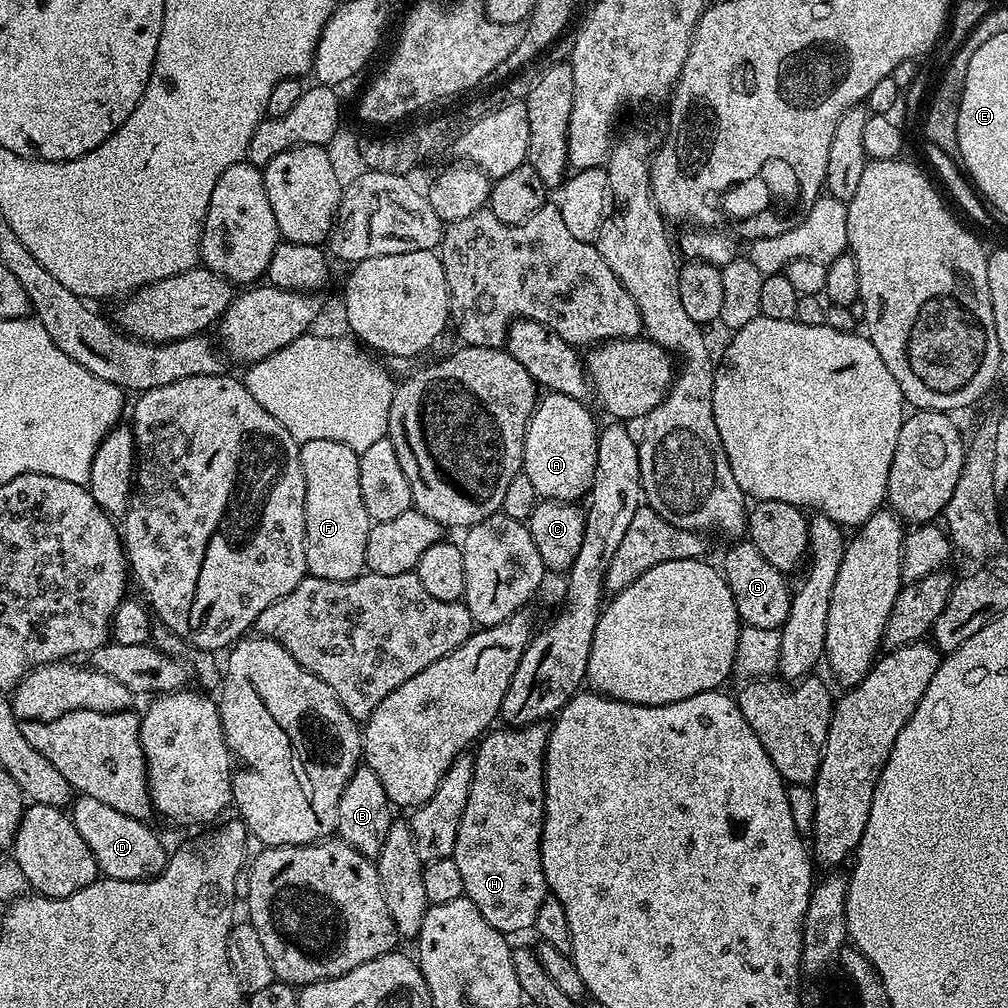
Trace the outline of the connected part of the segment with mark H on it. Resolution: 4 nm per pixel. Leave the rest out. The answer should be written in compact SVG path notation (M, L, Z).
M543 723L527 724L524 728L500 726L479 741L474 752L474 782L470 784L470 798L466 798L466 810L462 810L458 838L450 857L462 874L464 895L482 910L482 918L486 918L490 926L505 934L531 929L542 898L549 895L540 857L544 829L544 755L549 733L544 727Z

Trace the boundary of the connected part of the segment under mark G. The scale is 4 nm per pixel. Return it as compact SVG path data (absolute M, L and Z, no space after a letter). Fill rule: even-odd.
M736 542L724 556L722 575L728 584L730 594L734 598L734 606L738 610L741 621L747 626L759 628L781 629L790 614L792 592L786 581L785 573L779 572L750 542Z

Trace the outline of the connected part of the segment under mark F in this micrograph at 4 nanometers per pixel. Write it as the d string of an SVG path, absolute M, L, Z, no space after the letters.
M318 438L317 440L303 441L300 444L300 461L302 462L302 474L306 478L306 566L308 567L308 575L326 578L327 580L352 580L365 571L366 538L370 534L373 525L373 521L369 520L366 514L366 506L362 502L362 490L358 486L358 462L360 457L354 450L350 450L348 444Z

